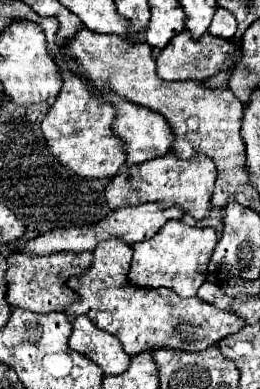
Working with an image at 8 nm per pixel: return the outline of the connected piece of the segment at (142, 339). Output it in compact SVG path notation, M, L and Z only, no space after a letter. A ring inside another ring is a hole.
M122 239L102 241L94 249L92 265L82 275L68 279L68 287L78 295L78 301L70 303L64 313L68 317L88 315L96 327L116 335L128 355L160 347L204 351L244 327L244 319L236 313L222 311L198 297L184 299L172 289L146 289L128 283L130 259L132 247L122 243Z

